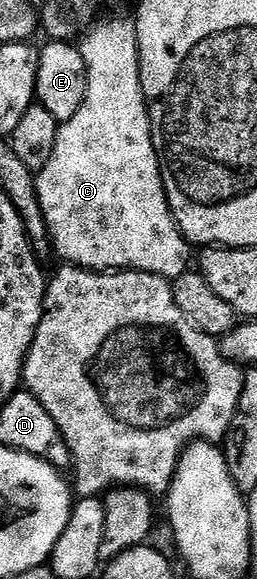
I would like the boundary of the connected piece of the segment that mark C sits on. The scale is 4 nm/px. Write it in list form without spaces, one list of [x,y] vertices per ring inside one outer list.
[[[130,17],[111,18],[108,22],[102,22],[100,21],[98,24],[90,27],[81,38],[83,59],[87,61],[87,91],[85,92],[85,100],[81,104],[77,116],[73,116],[73,120],[60,125],[57,144],[53,148],[53,156],[49,156],[49,164],[45,164],[45,168],[38,171],[35,180],[35,187],[39,193],[39,203],[47,224],[47,232],[54,253],[56,255],[60,254],[63,257],[62,261],[64,263],[96,272],[140,270],[141,272],[156,274],[168,280],[174,280],[188,273],[189,266],[187,266],[187,261],[191,258],[192,247],[187,239],[183,237],[179,226],[175,222],[175,217],[171,214],[171,206],[167,202],[167,193],[163,187],[159,157],[155,151],[153,136],[151,135],[151,121],[147,115],[147,101],[143,99],[143,89],[141,88],[139,41],[137,40],[135,23]]]

